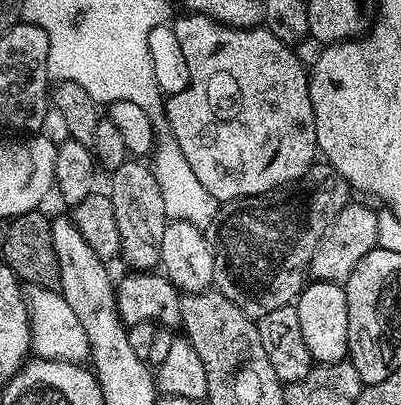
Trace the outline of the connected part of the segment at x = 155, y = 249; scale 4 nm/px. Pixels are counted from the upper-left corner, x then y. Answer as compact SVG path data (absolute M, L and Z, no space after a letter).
M127 159L109 177L108 196L112 211L116 211L116 227L120 227L121 260L126 260L134 271L157 270L160 265L160 239L168 218L164 211L164 195L160 195L160 183L153 168L141 160Z

